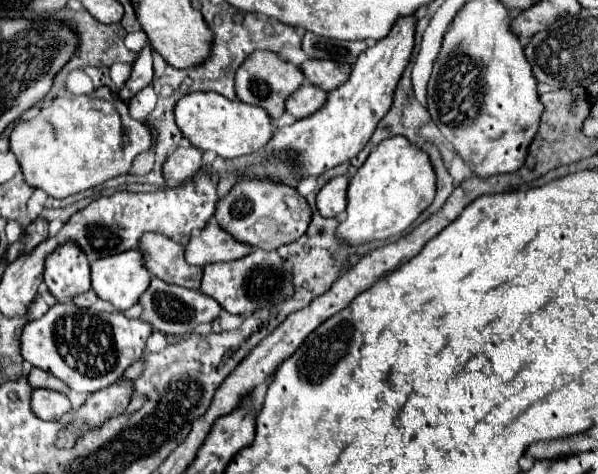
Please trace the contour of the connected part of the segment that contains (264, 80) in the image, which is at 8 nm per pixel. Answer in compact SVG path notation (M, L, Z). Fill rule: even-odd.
M257 50L255 54L247 56L247 60L239 66L237 76L235 76L235 90L237 90L237 98L241 102L261 106L271 114L273 120L277 120L285 112L287 96L293 94L303 82L305 82L305 78L303 78L303 72L299 72L299 66L279 58L277 52Z

